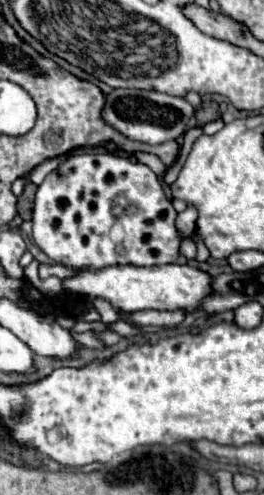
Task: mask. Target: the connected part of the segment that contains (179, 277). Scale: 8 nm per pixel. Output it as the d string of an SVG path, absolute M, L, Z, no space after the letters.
M110 265L104 269L74 269L72 277L62 279L62 289L66 293L78 295L82 299L106 299L114 309L134 313L144 309L158 311L196 311L200 309L202 297L210 293L210 275L202 273L188 265L152 265L152 267L136 267L136 265Z

